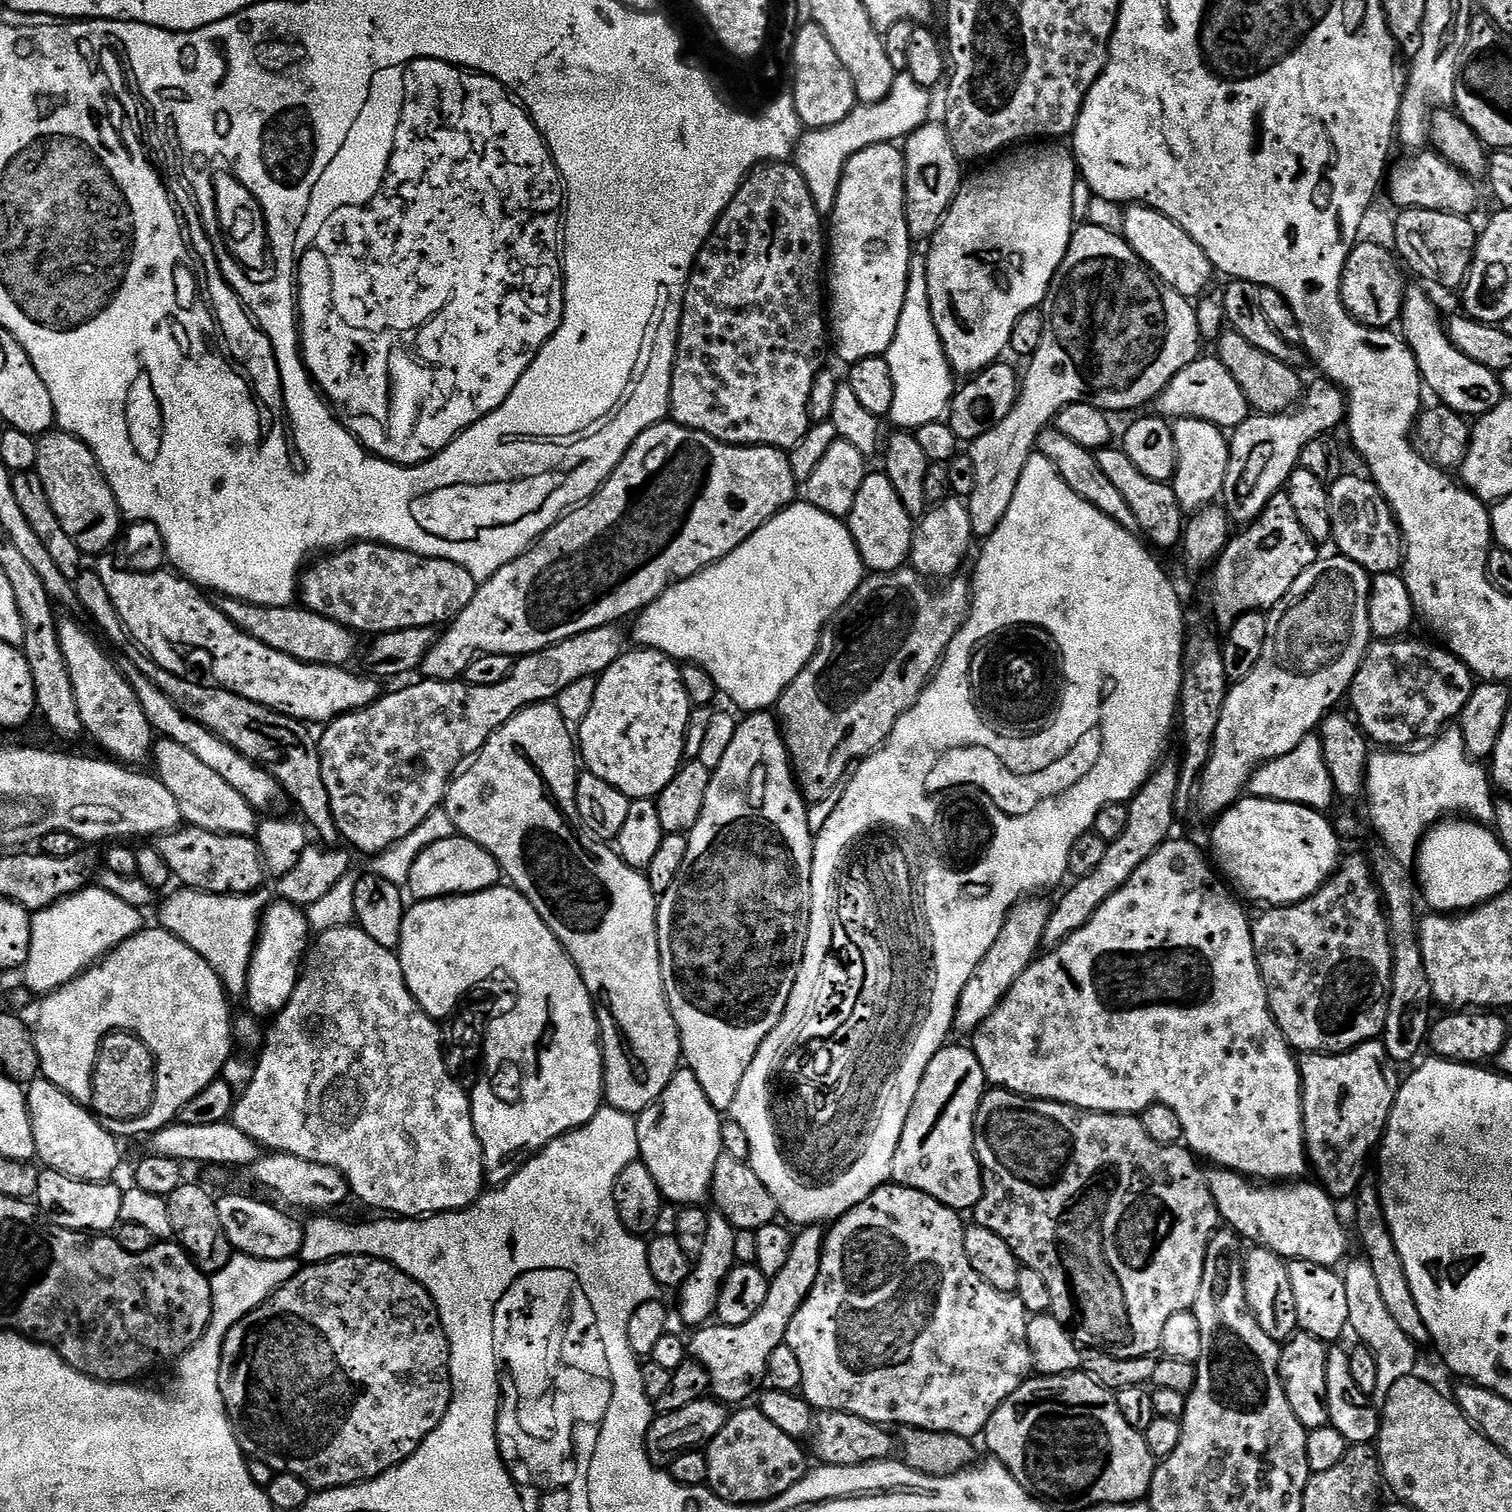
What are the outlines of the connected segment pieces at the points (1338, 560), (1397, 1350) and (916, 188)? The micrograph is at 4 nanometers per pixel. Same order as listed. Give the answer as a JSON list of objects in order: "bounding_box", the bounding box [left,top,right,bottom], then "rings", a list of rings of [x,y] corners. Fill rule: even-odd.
[{"bounding_box":[1198,554,1374,818],"rings":[[[1331,554],[1325,558],[1317,558],[1317,560],[1309,566],[1306,571],[1298,578],[1298,582],[1294,582],[1294,586],[1290,586],[1290,590],[1283,598],[1273,606],[1267,613],[1268,625],[1266,626],[1266,646],[1262,646],[1262,658],[1258,658],[1258,666],[1254,666],[1254,670],[1250,670],[1250,674],[1246,674],[1246,678],[1235,681],[1229,687],[1228,697],[1222,706],[1222,718],[1218,722],[1218,730],[1214,733],[1214,744],[1210,750],[1210,758],[1206,762],[1206,770],[1200,779],[1200,790],[1198,793],[1199,811],[1204,811],[1209,818],[1215,818],[1221,812],[1225,812],[1231,804],[1235,804],[1237,800],[1245,795],[1246,789],[1251,785],[1252,776],[1264,764],[1269,764],[1271,760],[1282,758],[1286,754],[1290,754],[1297,748],[1301,742],[1309,739],[1319,729],[1324,717],[1329,715],[1337,707],[1336,704],[1340,699],[1349,695],[1352,683],[1354,682],[1354,674],[1358,674],[1358,666],[1364,661],[1364,656],[1368,652],[1369,644],[1373,643],[1374,637],[1372,627],[1370,626],[1370,598],[1372,597],[1372,581],[1373,577],[1362,566],[1358,566],[1358,562],[1350,562],[1350,558],[1339,554]]]},{"bounding_box":[1343,1258,1417,1410],"rings":[[[1363,1258],[1352,1261],[1343,1271],[1346,1298],[1349,1303],[1348,1325],[1352,1334],[1356,1334],[1365,1347],[1374,1354],[1377,1363],[1377,1385],[1371,1396],[1372,1404],[1382,1410],[1386,1398],[1394,1383],[1415,1373],[1417,1345],[1399,1329],[1398,1322],[1390,1315],[1390,1310],[1383,1304],[1382,1294],[1379,1293],[1378,1282],[1375,1281],[1374,1270]]]},{"bounding_box":[903,122,962,241],"rings":[[[929,122],[911,132],[903,141],[904,154],[904,213],[908,223],[908,235],[913,241],[931,241],[948,213],[948,207],[959,192],[962,183],[962,161],[956,157],[952,140],[943,123]]]}]

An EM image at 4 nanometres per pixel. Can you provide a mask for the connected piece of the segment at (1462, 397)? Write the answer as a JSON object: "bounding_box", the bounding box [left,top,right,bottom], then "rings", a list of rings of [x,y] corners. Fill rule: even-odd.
{"bounding_box":[1403,287,1505,418],"rings":[[[1409,287],[1404,293],[1403,339],[1420,367],[1421,381],[1437,396],[1439,403],[1445,408],[1453,408],[1465,418],[1479,418],[1487,412],[1493,412],[1505,399],[1500,385],[1500,377],[1486,366],[1466,358],[1462,350],[1458,350],[1448,337],[1445,325],[1436,321],[1436,308],[1432,300],[1420,288]]]}

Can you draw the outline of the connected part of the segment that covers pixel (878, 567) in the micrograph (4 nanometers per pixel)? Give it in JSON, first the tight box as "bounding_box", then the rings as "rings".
{"bounding_box":[846,470,914,573],"rings":[[[872,470],[865,476],[858,498],[846,518],[848,533],[854,538],[860,561],[869,573],[893,572],[905,567],[912,554],[914,518],[902,506],[902,498],[890,486],[890,478],[883,471]]]}

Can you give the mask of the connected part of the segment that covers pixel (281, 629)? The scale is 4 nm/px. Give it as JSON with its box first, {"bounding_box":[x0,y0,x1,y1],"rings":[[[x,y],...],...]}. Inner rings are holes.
{"bounding_box":[214,595,357,668],"rings":[[[217,595],[214,603],[222,614],[226,614],[226,618],[230,618],[230,622],[234,622],[234,626],[238,626],[238,630],[250,634],[250,638],[258,638],[258,642],[262,642],[262,646],[270,646],[270,650],[290,654],[290,658],[307,664],[325,664],[335,668],[351,665],[352,655],[356,652],[357,633],[299,603],[262,606],[222,595]]]}

